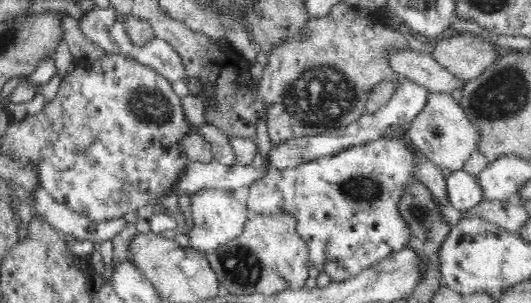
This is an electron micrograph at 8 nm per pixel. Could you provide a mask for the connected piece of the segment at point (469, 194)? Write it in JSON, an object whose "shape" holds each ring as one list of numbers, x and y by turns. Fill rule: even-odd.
{"shape":[[462,169,453,171,447,177,446,187,451,205,464,213,476,210,485,201,482,184]]}

